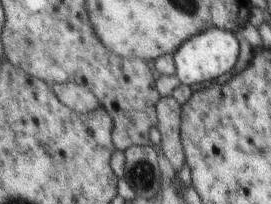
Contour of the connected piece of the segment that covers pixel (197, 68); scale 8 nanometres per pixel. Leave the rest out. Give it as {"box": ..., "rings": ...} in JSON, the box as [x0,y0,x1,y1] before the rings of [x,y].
{"box":[172,28,239,86],"rings":[[[208,28],[207,31],[197,32],[172,53],[174,74],[185,86],[223,79],[223,74],[227,74],[235,66],[237,54],[239,54],[239,48],[233,34],[229,34],[229,31],[223,28]]]}

